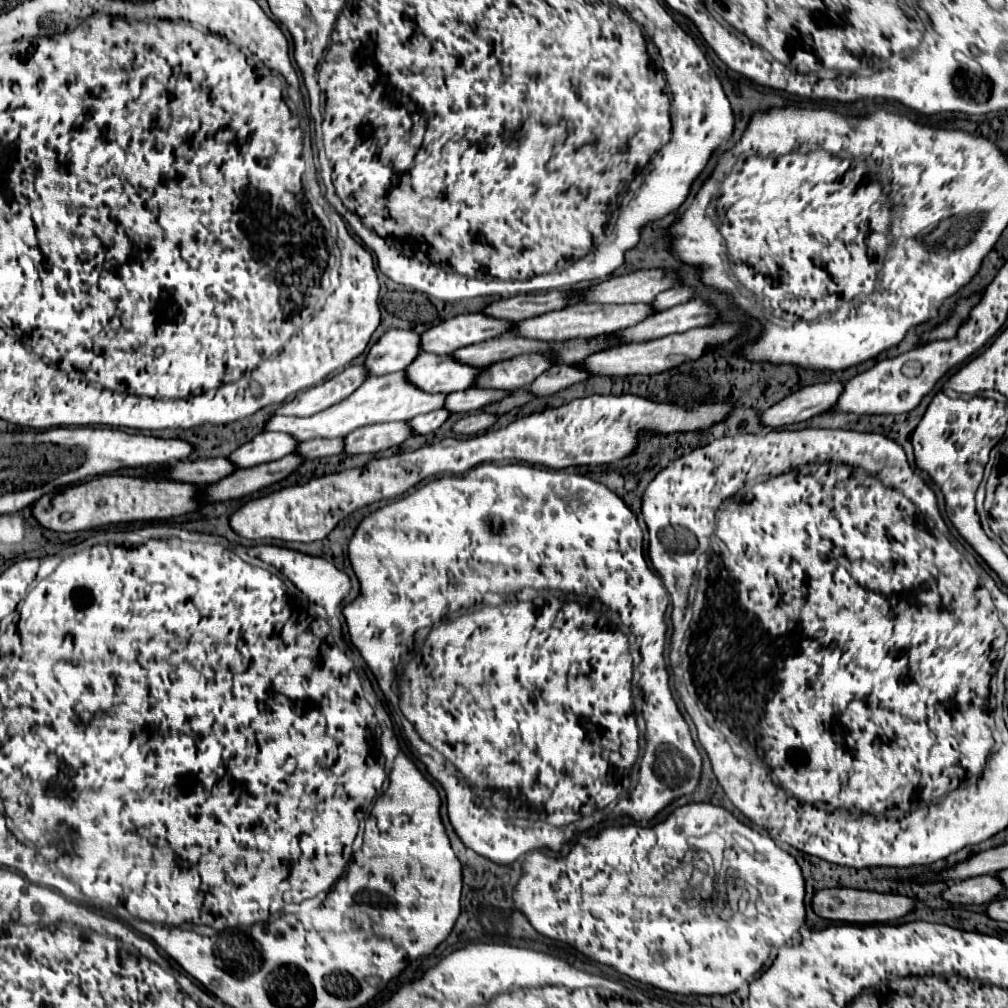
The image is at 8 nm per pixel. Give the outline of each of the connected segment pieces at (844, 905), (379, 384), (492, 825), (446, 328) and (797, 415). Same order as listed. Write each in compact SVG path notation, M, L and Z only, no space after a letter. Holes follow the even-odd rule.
M823 889L815 893L811 907L813 911L831 921L845 921L845 923L883 923L883 921L893 921L903 917L913 909L915 901L909 897L901 895L885 895L885 893L875 893L875 891L859 891L859 889Z
M397 371L397 373L383 375L383 377L367 377L367 381L361 383L361 387L357 387L357 391L353 395L349 395L349 399L343 399L341 403L337 403L337 407L329 407L329 411L321 411L313 417L275 415L265 423L265 431L287 433L287 435L293 435L293 439L297 439L297 441L309 441L309 439L317 439L317 437L335 439L335 437L349 435L349 431L353 431L353 429L373 425L373 423L409 421L415 415L429 413L429 411L443 407L443 399L445 399L445 395L429 395L429 393L423 393L417 387L409 385L405 379L405 371Z
M523 462L509 463L509 465L482 463L476 466L473 471L465 473L465 475L447 475L447 477L433 479L433 481L429 481L427 485L419 487L417 491L413 491L411 495L407 495L407 497L403 497L403 499L399 499L399 501L395 501L395 503L389 503L389 505L373 511L373 513L367 515L367 517L359 523L359 527L355 529L355 533L353 533L353 537L351 537L351 543L349 543L349 561L351 561L351 567L353 567L355 575L357 575L357 579L359 579L359 583L361 583L361 593L359 593L359 597L357 597L353 603L349 603L349 605L343 607L343 615L345 615L347 627L349 627L351 643L359 649L361 657L365 659L365 663L367 663L371 672L377 673L381 665L385 665L385 667L397 667L397 665L401 663L403 653L405 653L409 647L413 647L413 633L415 633L419 627L433 627L433 623L441 621L441 625L437 625L437 627L431 629L431 633L427 635L423 647L419 647L419 649L413 653L413 659L411 659L411 661L405 661L405 665L403 665L403 671L401 671L401 675L399 675L399 709L401 709L401 713L407 717L407 721L415 727L415 731L419 733L419 737L421 737L425 743L429 743L433 749L437 749L437 751L445 757L445 761L449 761L449 763L453 765L453 769L447 769L445 779L443 779L443 789L445 789L445 795L447 795L447 815L449 815L449 821L451 821L457 837L463 841L465 847L469 847L471 851L477 851L477 855L481 855L481 857L485 857L485 859L489 859L489 861L493 861L493 863L497 863L497 865L513 865L519 857L535 849L548 848L556 853L560 853L565 843L563 843L563 839L559 839L559 829L561 829L559 827L567 827L567 825L575 823L575 819L581 817L581 807L583 807L583 805L591 805L595 811L601 811L601 809L605 809L609 803L617 803L617 815L615 815L615 817L621 817L621 815L623 815L623 817L631 817L633 821L651 821L651 819L655 819L665 807L669 807L673 801L677 801L677 799L681 799L681 797L685 797L685 795L691 795L691 793L699 787L703 757L701 757L701 751L695 747L695 741L693 741L691 731L689 731L689 727L687 727L687 723L685 723L685 717L683 717L681 711L677 709L677 703L675 703L673 693L671 693L671 687L669 687L669 673L667 673L667 669L665 669L665 641L667 641L665 611L667 611L667 605L669 605L669 593L665 591L665 585L663 585L661 577L655 575L653 569L649 569L649 563L645 561L645 553L643 553L643 551L645 551L645 549L643 549L643 529L641 529L637 517L631 513L631 509L625 505L625 501L623 501L621 497L617 497L609 487L605 487L603 483L595 483L595 481L585 481L583 477L571 477L571 475L565 475L565 477L563 477L563 471L553 471L545 467L529 465ZM493 515L501 515L501 521L503 521L501 531L493 531L493 527L491 527L491 523L489 523L489 519L491 519ZM525 587L533 587L533 589L537 591L537 595L531 597L529 601L511 599L511 601L505 601L505 603L501 603L501 605L497 605L497 607L479 605L481 599L483 599L483 595L485 595L485 591L495 591L495 593L499 593L499 595L507 595L507 593L517 595L517 593L521 593ZM571 593L573 593L573 595L593 595L593 597L601 599L611 611L621 613L621 621L623 621L625 627L629 627L631 633L637 633L637 647L641 647L641 651L645 651L645 721L647 721L647 731L645 731L645 753L643 753L643 755L639 755L639 751L641 751L641 747L639 747L641 731L639 731L639 727L637 727L637 715L639 715L639 711L635 709L635 699L633 699L633 691L631 691L633 657L631 657L629 637L627 637L627 633L619 631L617 623L613 623L611 617L607 617L607 615L601 613L601 611L595 611L593 603L589 603L585 597L569 597ZM459 609L465 609L465 611L469 611L469 613L459 615L459 617L455 617L453 621L447 621L447 623L445 623L447 613L457 613ZM637 761L639 761L637 783L631 787L631 779L627 777L627 773L629 773L629 771L631 771L631 773L635 771L635 769L631 769L631 767L633 767ZM513 799L541 799L541 801L533 801L533 803L541 803L541 811L537 811L537 807L521 807L521 805L513 803ZM537 815L539 815L539 817L545 815L545 820L541 820L540 823L538 822L538 825L534 825L534 817L537 817Z
M469 313L469 315L457 315L453 319L447 319L431 329L427 329L421 335L421 351L437 353L437 355L449 355L455 349L481 343L485 339L499 337L511 329L513 323L491 319L481 313Z
M839 381L803 387L801 391L785 397L771 409L763 411L759 417L759 423L763 427L777 429L777 427L807 421L813 415L827 411L839 399L841 391L843 391L843 383L839 383Z

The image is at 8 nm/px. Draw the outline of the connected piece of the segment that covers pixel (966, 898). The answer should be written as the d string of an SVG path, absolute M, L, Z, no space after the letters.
M993 875L971 877L961 883L949 883L941 897L947 903L961 903L961 905L983 905L995 899L1001 891L1001 881Z

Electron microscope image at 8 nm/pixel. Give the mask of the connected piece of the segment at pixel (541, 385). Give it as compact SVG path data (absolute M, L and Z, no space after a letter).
M555 365L551 367L549 371L545 371L539 379L533 381L533 387L531 387L531 393L535 397L547 397L547 395L553 395L577 381L583 381L587 379L589 375L581 369L575 369L571 365Z

